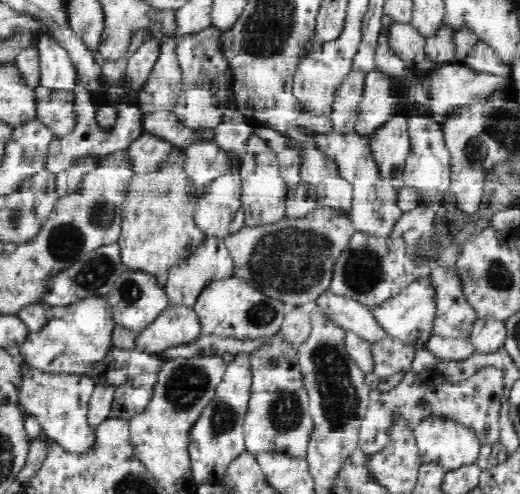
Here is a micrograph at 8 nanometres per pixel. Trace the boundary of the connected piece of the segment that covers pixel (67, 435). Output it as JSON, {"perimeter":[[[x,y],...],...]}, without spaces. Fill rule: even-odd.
{"perimeter":[[[21,366],[22,384],[18,394],[18,406],[25,417],[33,417],[39,421],[42,428],[42,438],[50,444],[59,445],[65,452],[75,456],[85,456],[93,452],[97,446],[97,427],[89,424],[89,402],[97,386],[107,384],[95,384],[85,375],[61,375],[38,371],[35,368]]]}

